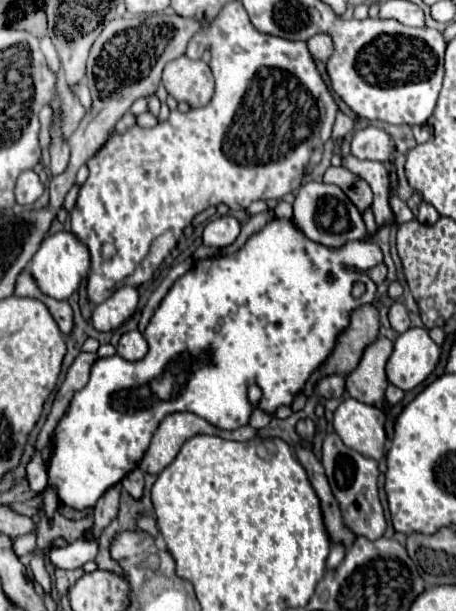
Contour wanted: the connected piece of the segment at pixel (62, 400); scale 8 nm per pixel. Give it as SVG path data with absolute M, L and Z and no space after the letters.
M79 353L79 357L69 367L69 371L65 375L65 381L63 381L63 385L61 385L57 397L55 397L53 409L51 409L45 425L41 427L41 433L39 433L39 439L37 439L39 449L43 447L43 441L49 441L53 437L53 431L55 431L57 423L63 419L63 415L67 413L73 395L81 387L85 387L85 383L89 381L89 371L91 371L91 367L93 367L95 361L97 361L95 353Z

